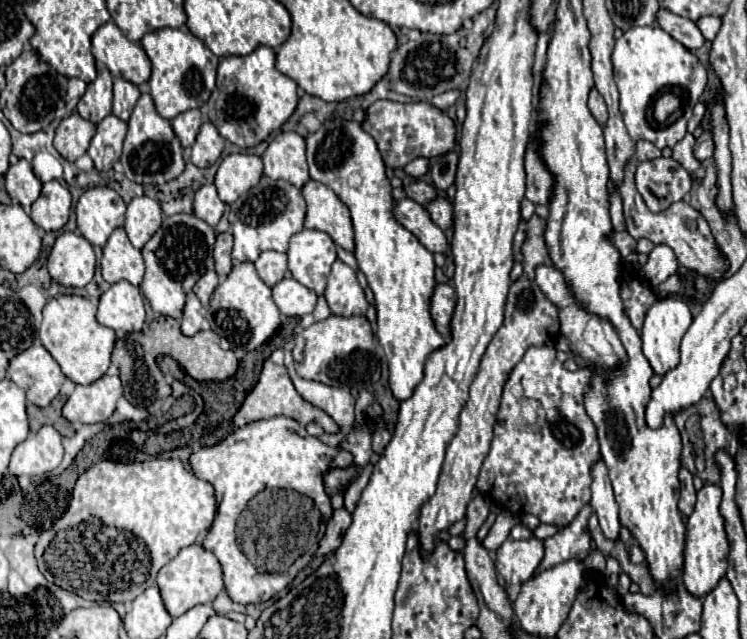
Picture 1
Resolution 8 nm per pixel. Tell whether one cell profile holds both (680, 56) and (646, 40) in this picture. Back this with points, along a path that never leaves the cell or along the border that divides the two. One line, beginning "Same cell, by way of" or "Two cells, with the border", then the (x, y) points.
Same cell, by way of (671, 51)

